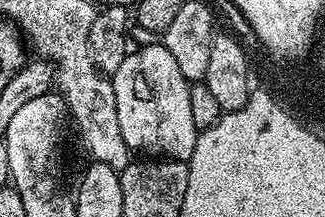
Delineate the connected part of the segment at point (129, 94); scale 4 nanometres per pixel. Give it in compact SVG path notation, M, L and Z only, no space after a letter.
M161 42L134 47L123 56L121 65L117 72L112 73L111 79L115 90L115 110L119 110L119 130L123 130L123 142L127 142L129 149L142 148L145 154L188 162L195 150L199 130L191 118L190 81L183 78L175 58L171 58L171 50L167 50Z

